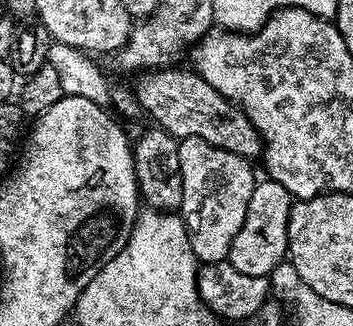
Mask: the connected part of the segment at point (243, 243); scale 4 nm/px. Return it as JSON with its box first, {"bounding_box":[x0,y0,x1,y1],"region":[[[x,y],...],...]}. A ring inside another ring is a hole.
{"bounding_box":[227,179,293,277],"region":[[[263,179],[256,184],[253,195],[249,195],[249,207],[245,211],[245,223],[241,231],[233,235],[233,247],[227,260],[241,275],[267,277],[278,265],[284,264],[287,257],[287,236],[289,235],[289,211],[293,198],[281,183]]]}

